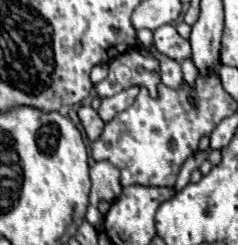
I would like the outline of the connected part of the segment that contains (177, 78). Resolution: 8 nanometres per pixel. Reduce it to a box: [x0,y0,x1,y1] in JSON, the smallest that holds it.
[146,45,182,89]

